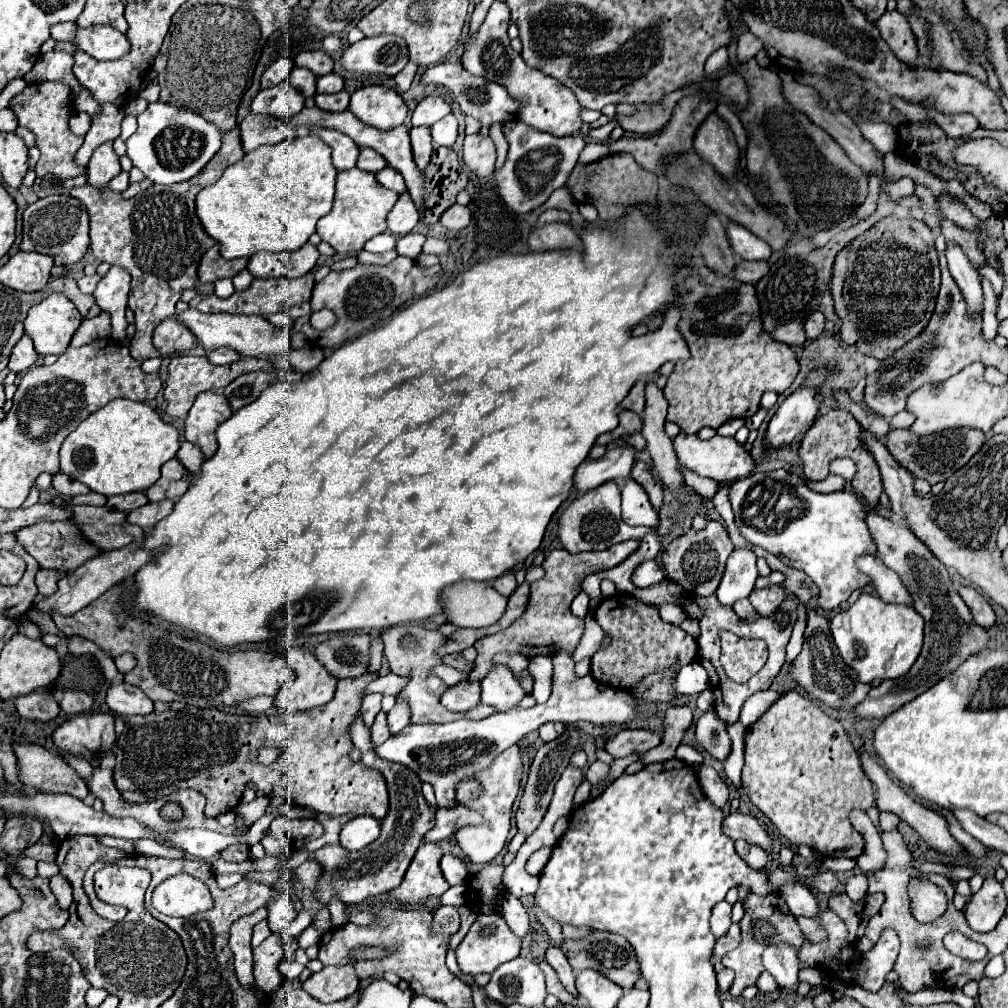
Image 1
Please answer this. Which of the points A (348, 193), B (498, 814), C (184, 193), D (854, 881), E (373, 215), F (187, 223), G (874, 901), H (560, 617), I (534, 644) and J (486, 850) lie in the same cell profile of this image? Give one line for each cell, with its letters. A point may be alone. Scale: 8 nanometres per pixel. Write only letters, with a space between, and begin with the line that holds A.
A E
B J
C F
D
G
H I

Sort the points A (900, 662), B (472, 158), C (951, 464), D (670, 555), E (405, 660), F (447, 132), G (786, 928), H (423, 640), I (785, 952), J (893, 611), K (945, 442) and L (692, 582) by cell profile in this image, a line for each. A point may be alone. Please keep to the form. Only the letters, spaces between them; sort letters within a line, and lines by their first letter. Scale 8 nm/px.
A J
B
C K
D L
E H
F
G
I

